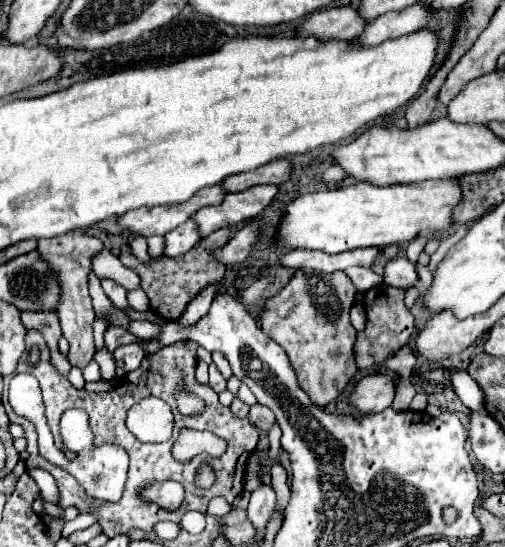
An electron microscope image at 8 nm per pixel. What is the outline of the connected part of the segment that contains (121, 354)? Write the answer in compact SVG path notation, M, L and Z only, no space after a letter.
M125 344L125 346L119 346L113 352L113 358L115 358L115 364L117 364L117 378L123 380L129 372L133 372L141 366L145 352L139 344Z

